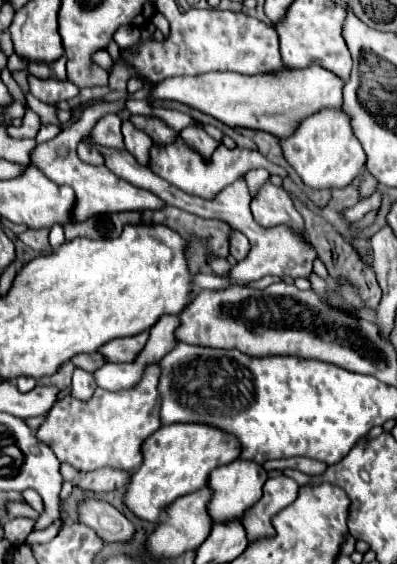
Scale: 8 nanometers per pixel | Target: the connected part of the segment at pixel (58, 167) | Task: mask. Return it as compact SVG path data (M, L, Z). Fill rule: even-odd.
M118 100L114 104L96 104L92 108L86 108L80 116L80 120L74 126L64 128L54 140L46 142L46 144L38 144L32 152L32 164L36 164L52 182L56 184L66 184L76 192L76 206L74 206L74 220L88 220L90 216L96 214L110 214L110 212L144 212L144 210L158 210L164 208L166 204L162 204L162 200L158 200L158 196L154 196L150 190L138 188L122 178L118 178L114 172L110 172L104 164L102 166L90 166L86 162L82 162L76 156L76 146L80 142L80 136L88 134L96 120L102 118L108 112L120 112L124 108L124 100ZM60 148L66 150L64 156L60 156Z

